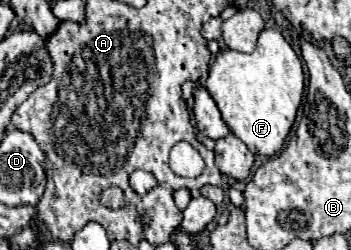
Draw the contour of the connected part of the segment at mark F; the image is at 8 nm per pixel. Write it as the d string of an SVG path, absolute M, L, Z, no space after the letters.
M266 28L260 32L252 54L234 50L216 54L206 80L206 90L218 104L232 134L236 134L254 154L270 158L282 148L302 102L302 62L278 30Z

